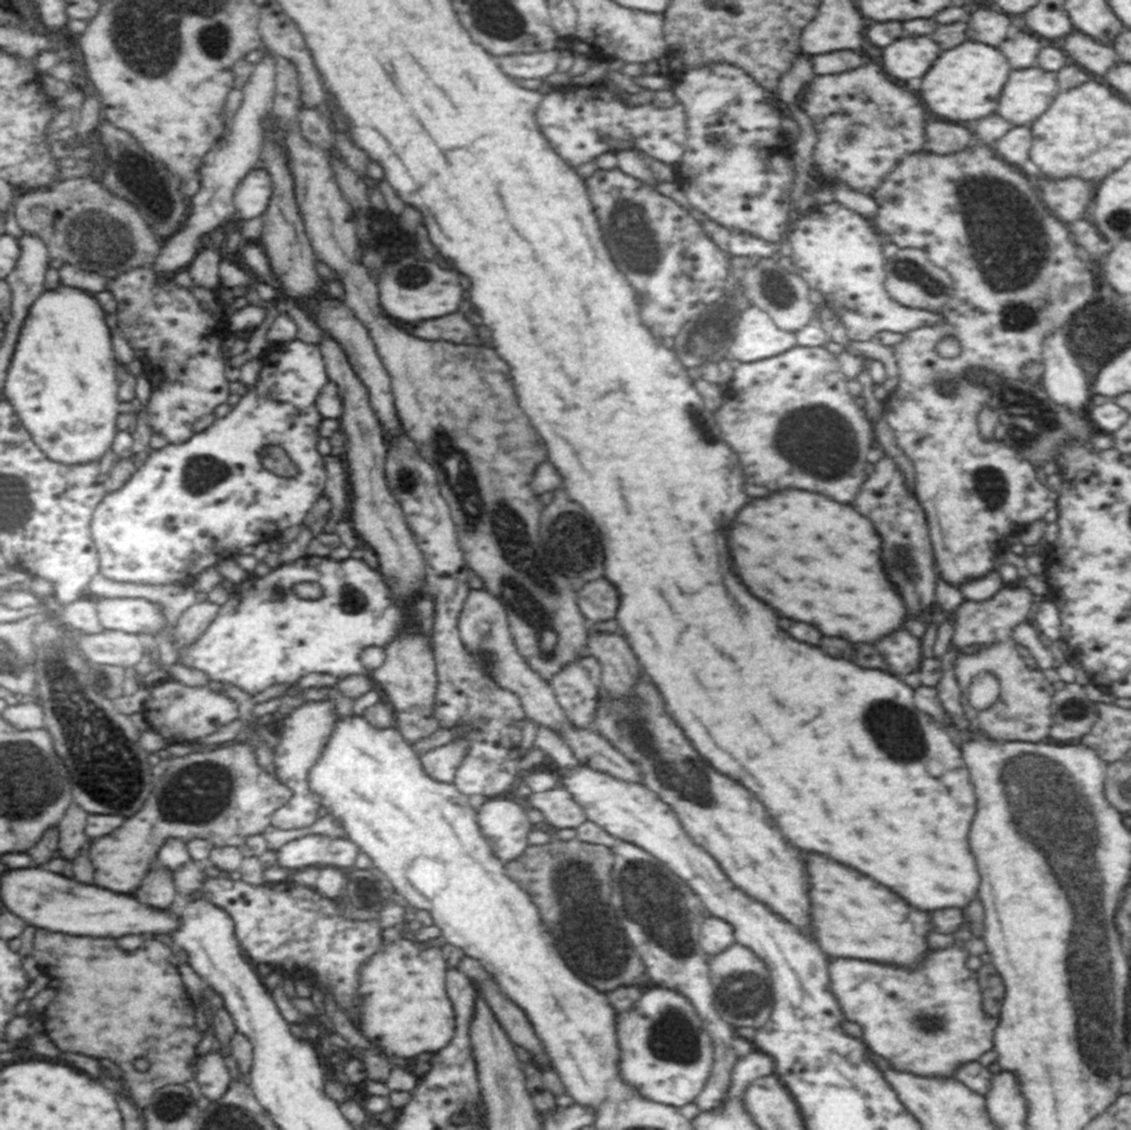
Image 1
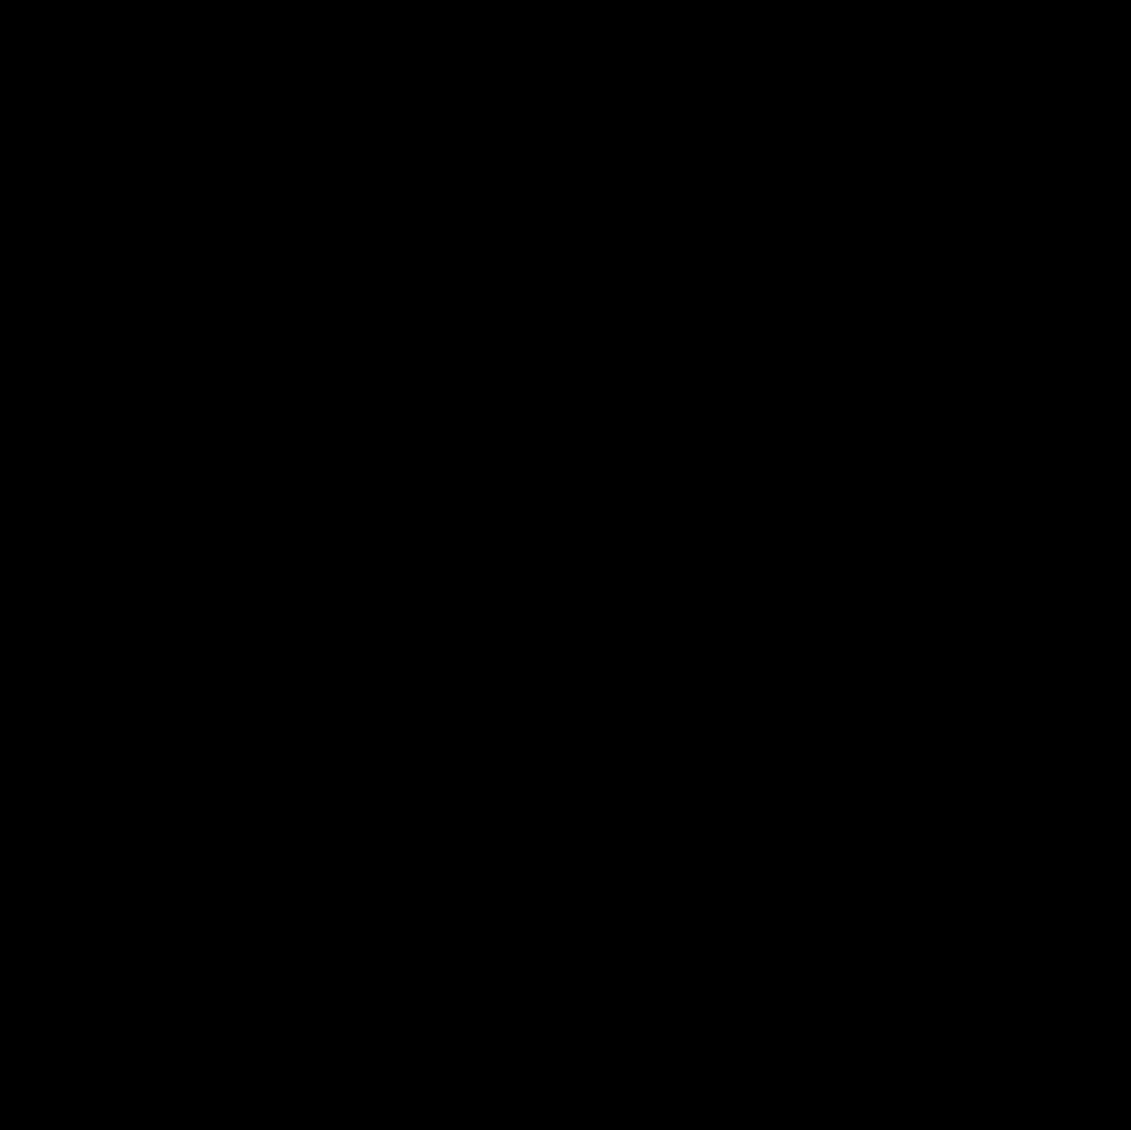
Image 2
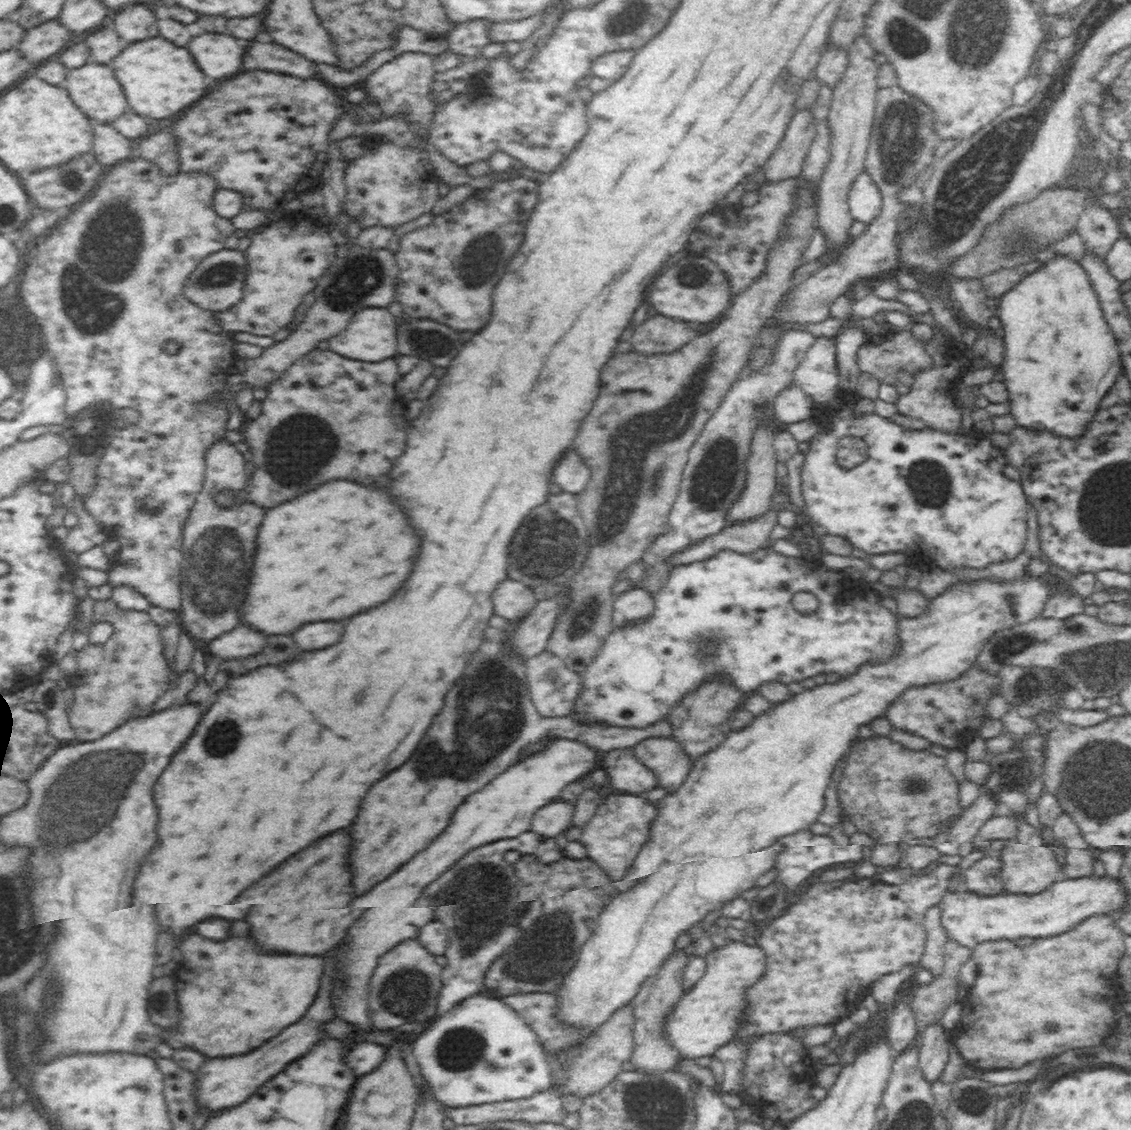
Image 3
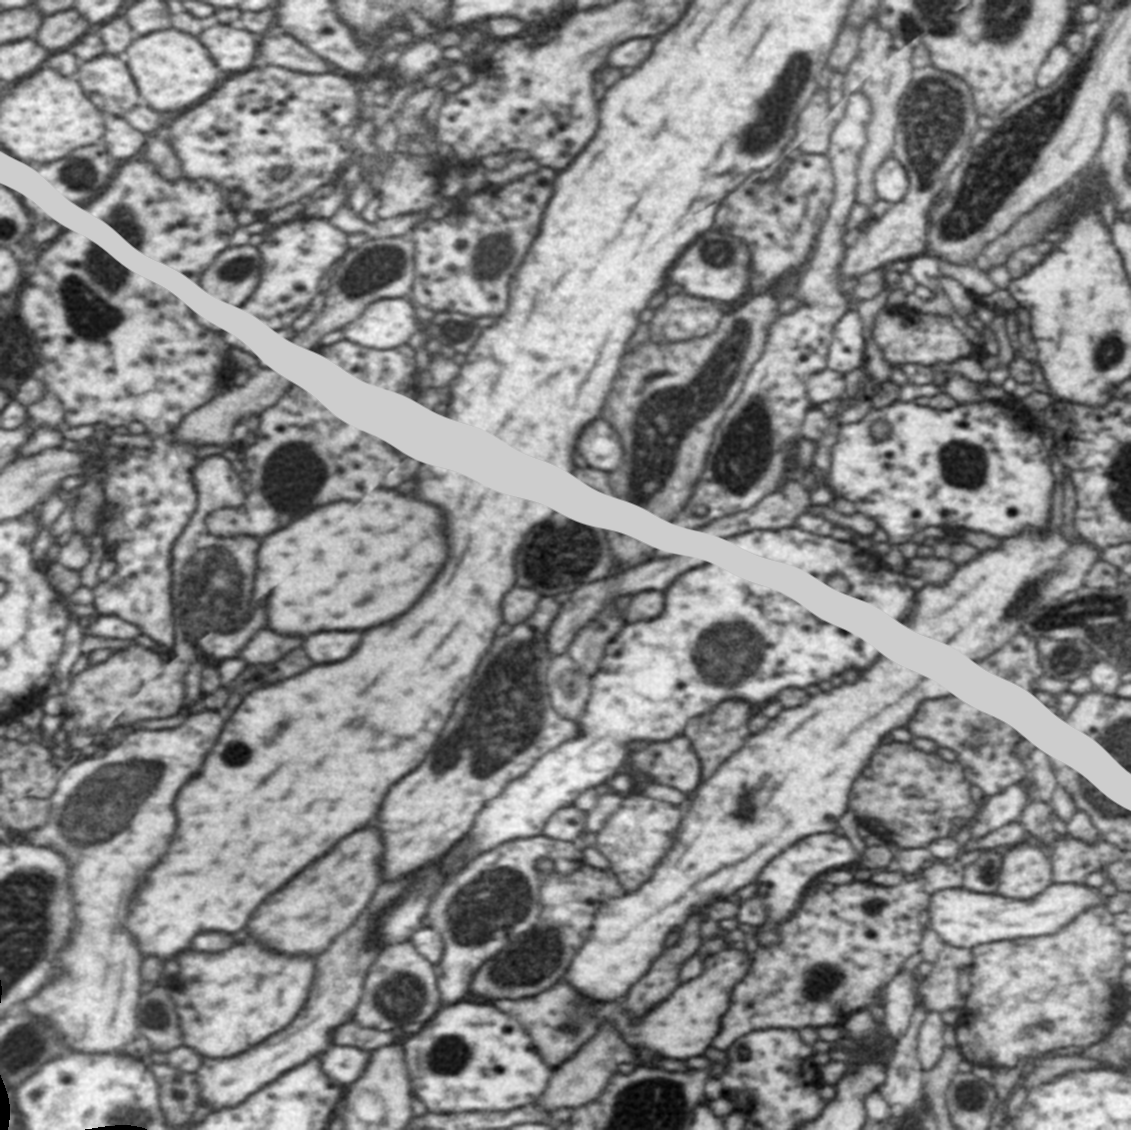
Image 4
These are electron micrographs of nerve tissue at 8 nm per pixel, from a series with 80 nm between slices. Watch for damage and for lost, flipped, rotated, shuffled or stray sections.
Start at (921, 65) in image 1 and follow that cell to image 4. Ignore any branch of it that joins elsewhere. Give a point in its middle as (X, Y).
(232, 50)

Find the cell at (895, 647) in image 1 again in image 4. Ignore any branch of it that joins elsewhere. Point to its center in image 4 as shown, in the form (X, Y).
(265, 647)

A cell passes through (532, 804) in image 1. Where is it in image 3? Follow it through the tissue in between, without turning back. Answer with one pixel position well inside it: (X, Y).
(554, 820)

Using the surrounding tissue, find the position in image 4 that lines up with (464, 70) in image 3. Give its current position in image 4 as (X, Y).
(473, 64)

